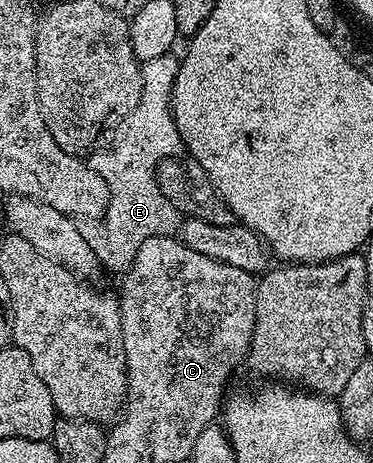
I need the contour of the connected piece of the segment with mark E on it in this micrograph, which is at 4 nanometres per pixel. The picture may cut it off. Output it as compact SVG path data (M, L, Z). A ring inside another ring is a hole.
M168 51L142 64L140 100L113 133L114 149L97 165L110 195L106 212L99 219L81 225L84 242L92 246L99 265L117 274L125 273L132 266L136 250L140 250L148 238L174 236L180 228L180 213L162 193L157 173L163 162L177 157L184 148L174 113L170 111L170 90L180 63L174 55Z

